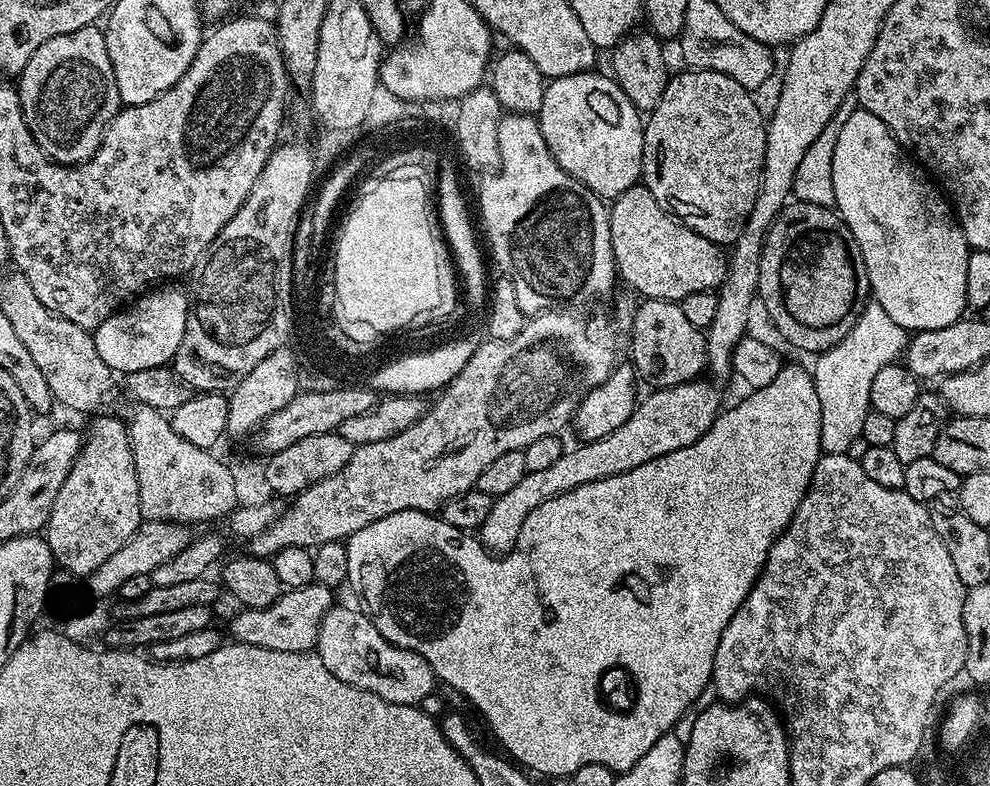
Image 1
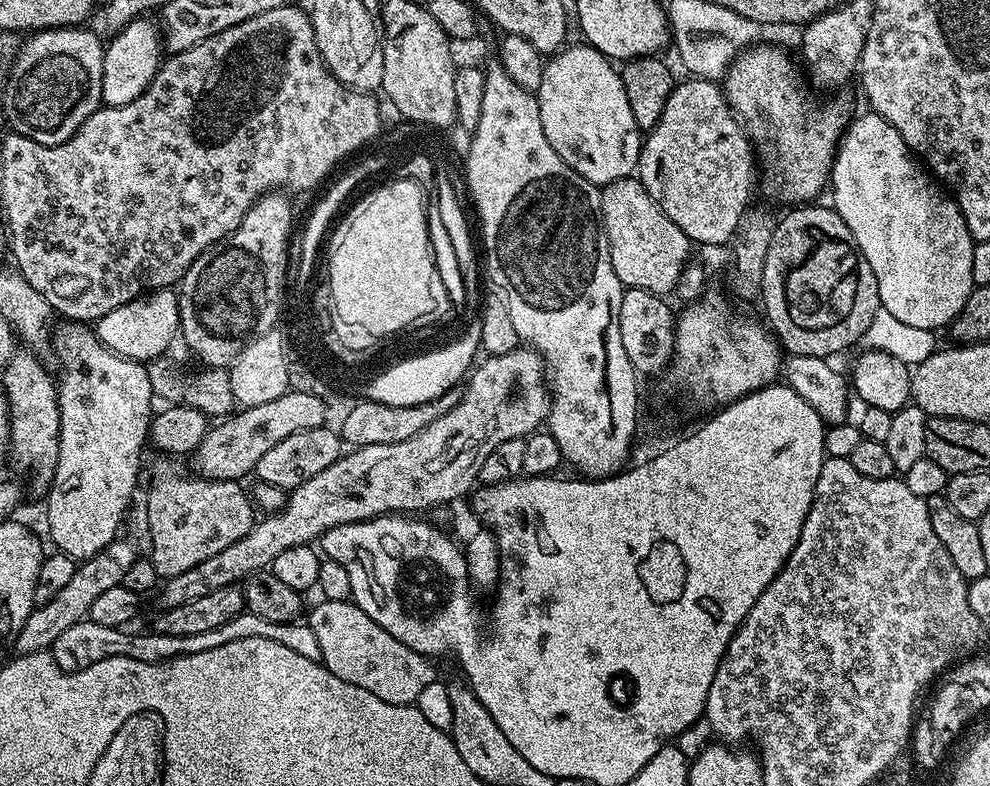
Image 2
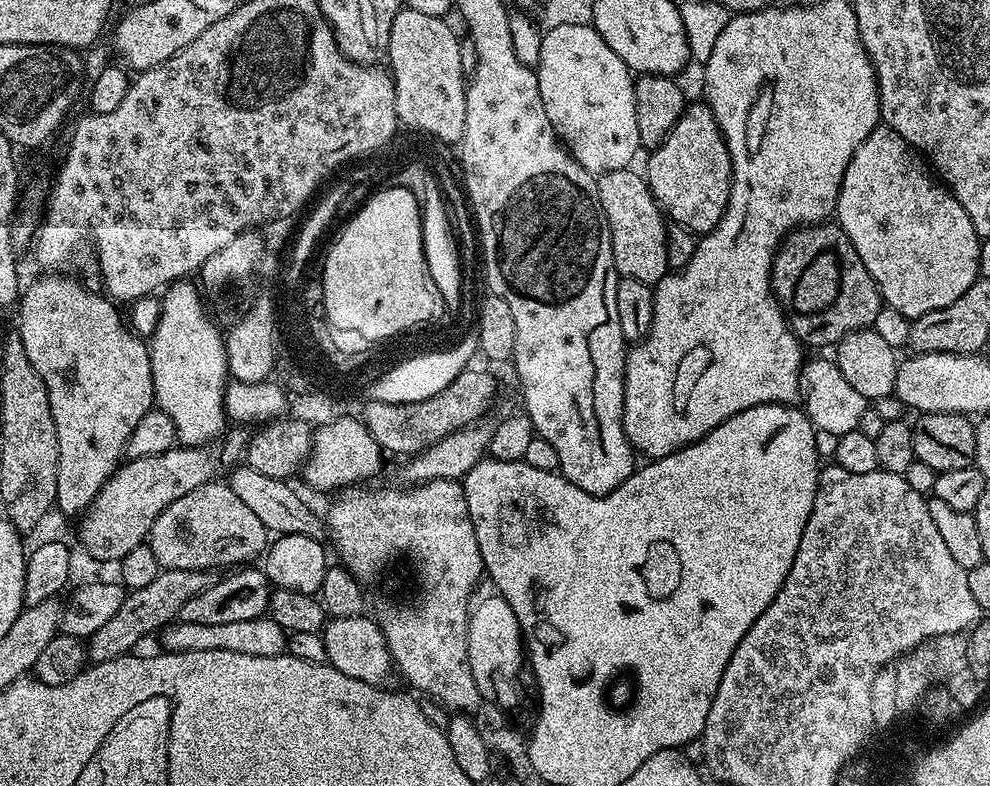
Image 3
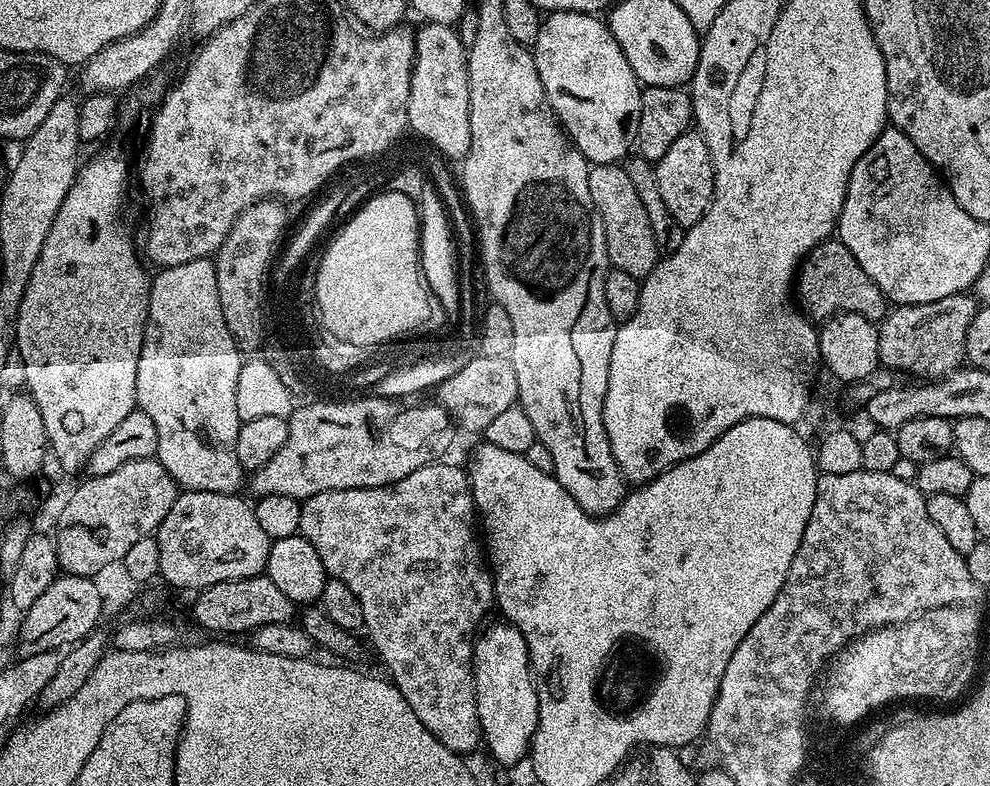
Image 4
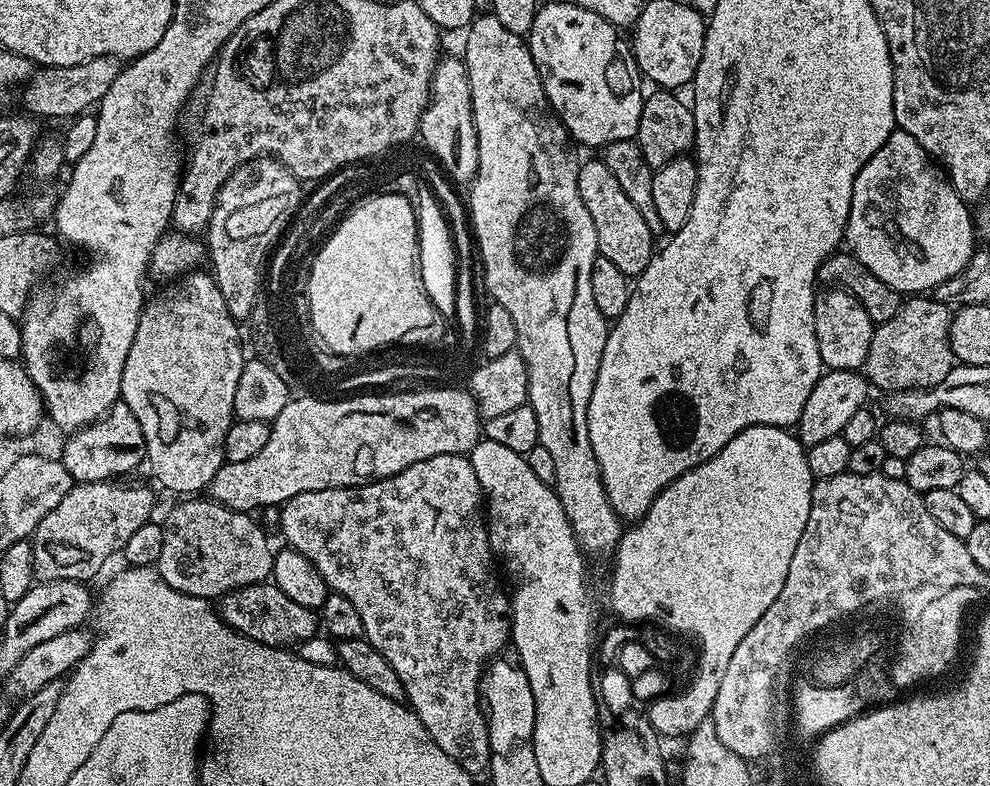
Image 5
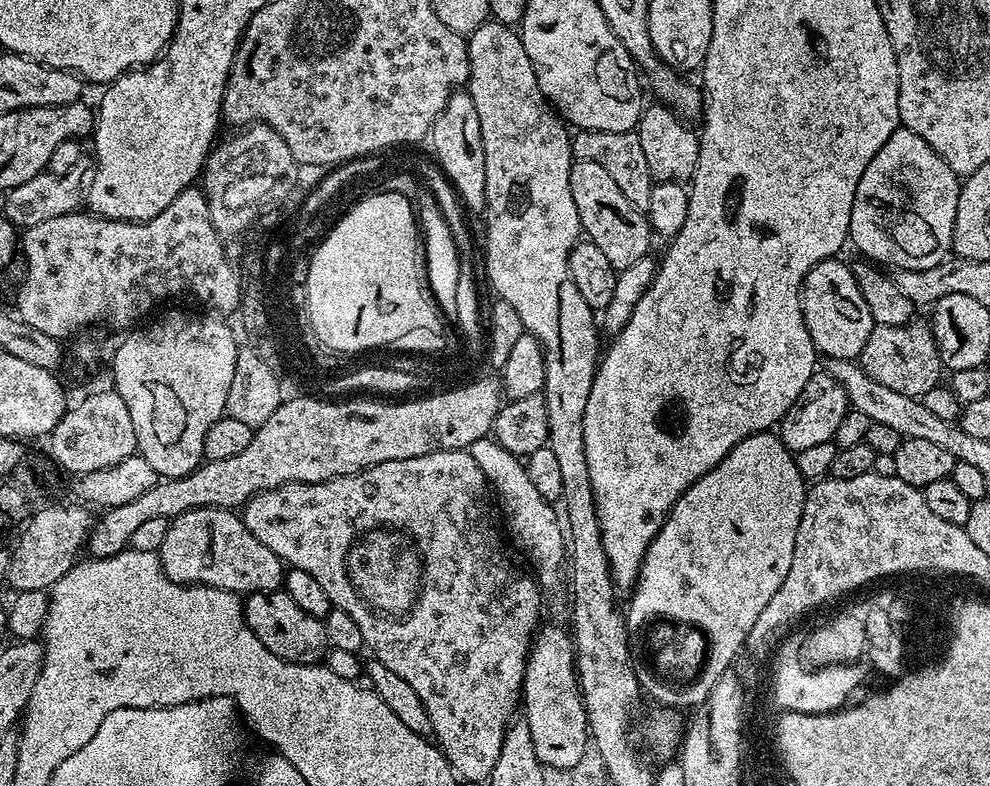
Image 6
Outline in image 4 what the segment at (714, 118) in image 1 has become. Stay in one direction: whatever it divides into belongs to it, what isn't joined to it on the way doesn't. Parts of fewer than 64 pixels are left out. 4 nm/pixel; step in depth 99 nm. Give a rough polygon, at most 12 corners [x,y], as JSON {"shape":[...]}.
{"shape":[[699,131],[655,161],[666,210],[686,230],[712,201],[714,166]]}

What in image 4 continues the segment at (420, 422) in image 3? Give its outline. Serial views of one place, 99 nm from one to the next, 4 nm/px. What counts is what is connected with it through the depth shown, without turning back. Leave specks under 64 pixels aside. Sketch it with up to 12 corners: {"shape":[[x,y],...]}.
{"shape":[[476,354],[435,389],[457,429],[482,434],[518,403],[509,357]]}

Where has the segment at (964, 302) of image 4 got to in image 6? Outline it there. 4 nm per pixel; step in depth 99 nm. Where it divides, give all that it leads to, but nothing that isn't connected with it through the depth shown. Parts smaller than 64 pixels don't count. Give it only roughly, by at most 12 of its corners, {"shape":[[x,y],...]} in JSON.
{"shape":[[931,323],[875,325],[858,360],[874,382],[923,398],[941,383]]}

